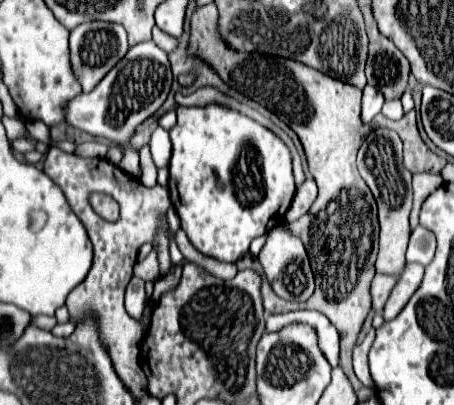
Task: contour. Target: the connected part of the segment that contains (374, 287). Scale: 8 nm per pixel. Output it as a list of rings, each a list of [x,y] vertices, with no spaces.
[[[377,274],[373,278],[371,284],[371,296],[373,296],[373,310],[381,310],[391,294],[391,290],[395,288],[399,276],[391,276],[391,274]]]

